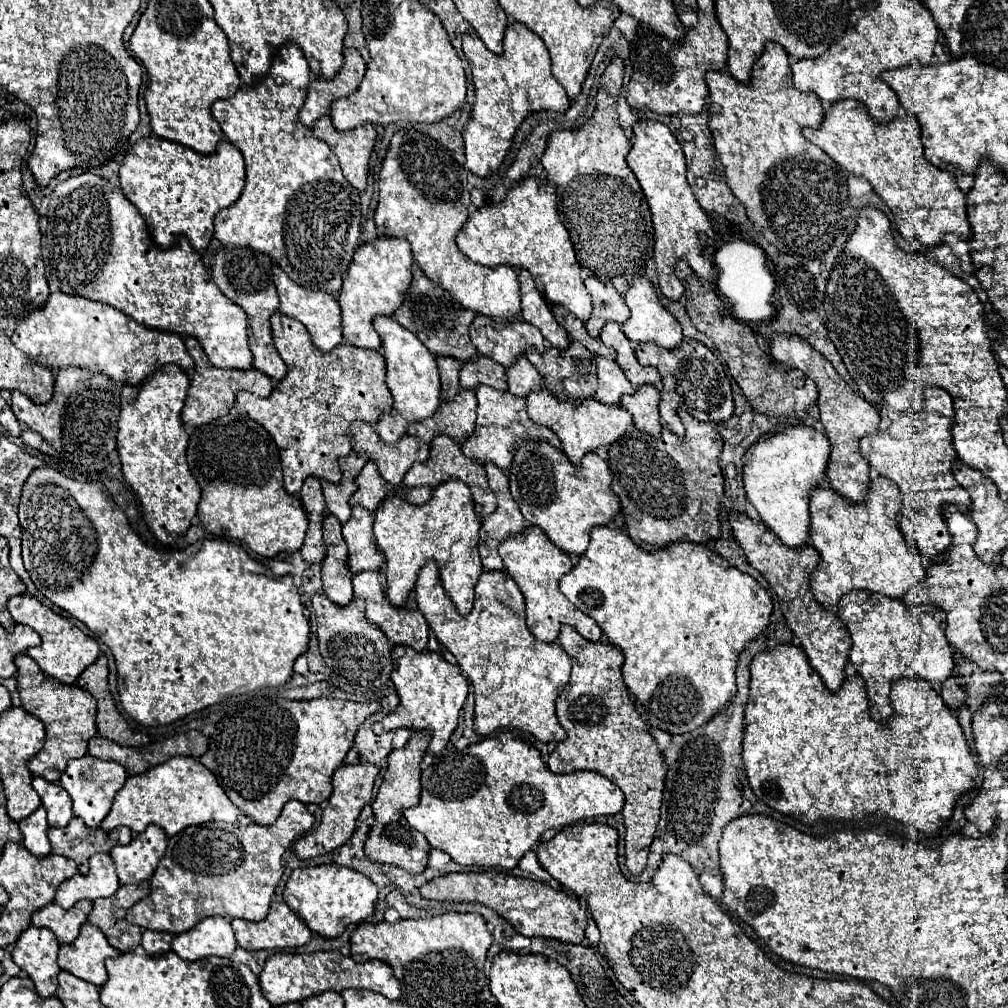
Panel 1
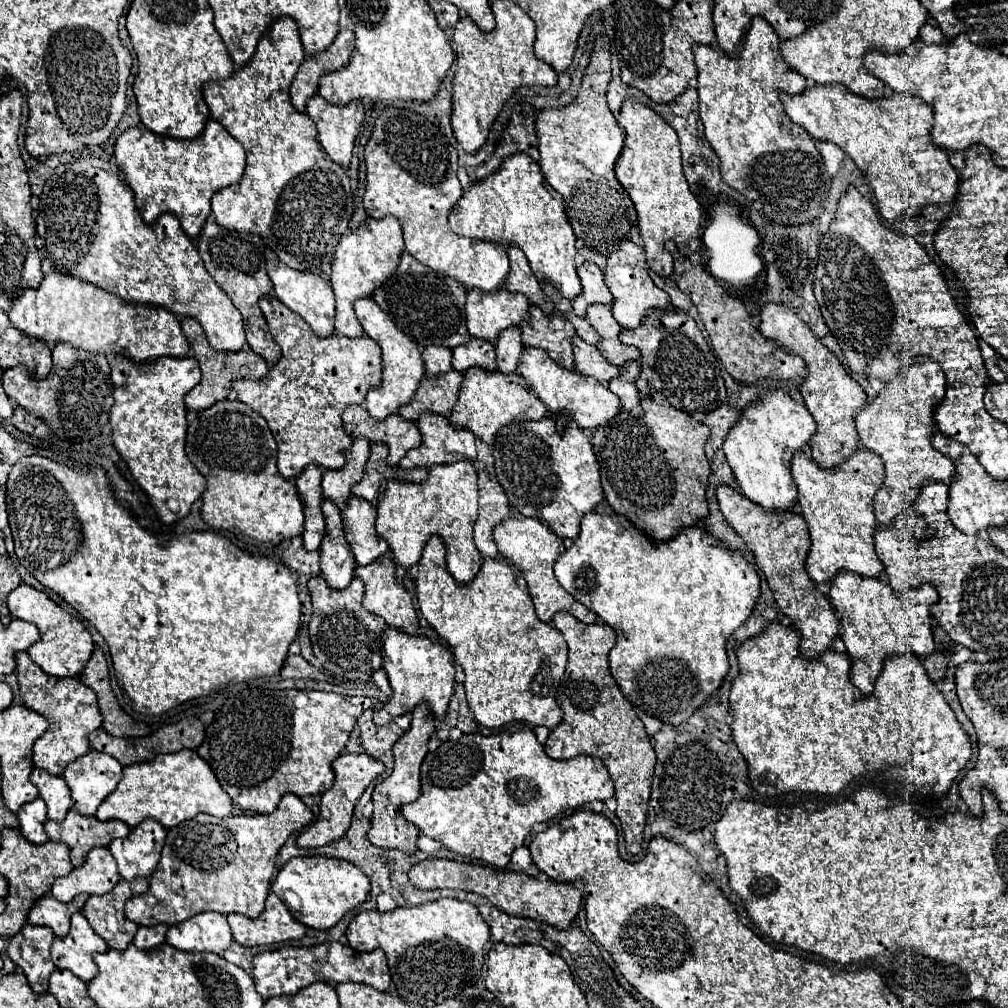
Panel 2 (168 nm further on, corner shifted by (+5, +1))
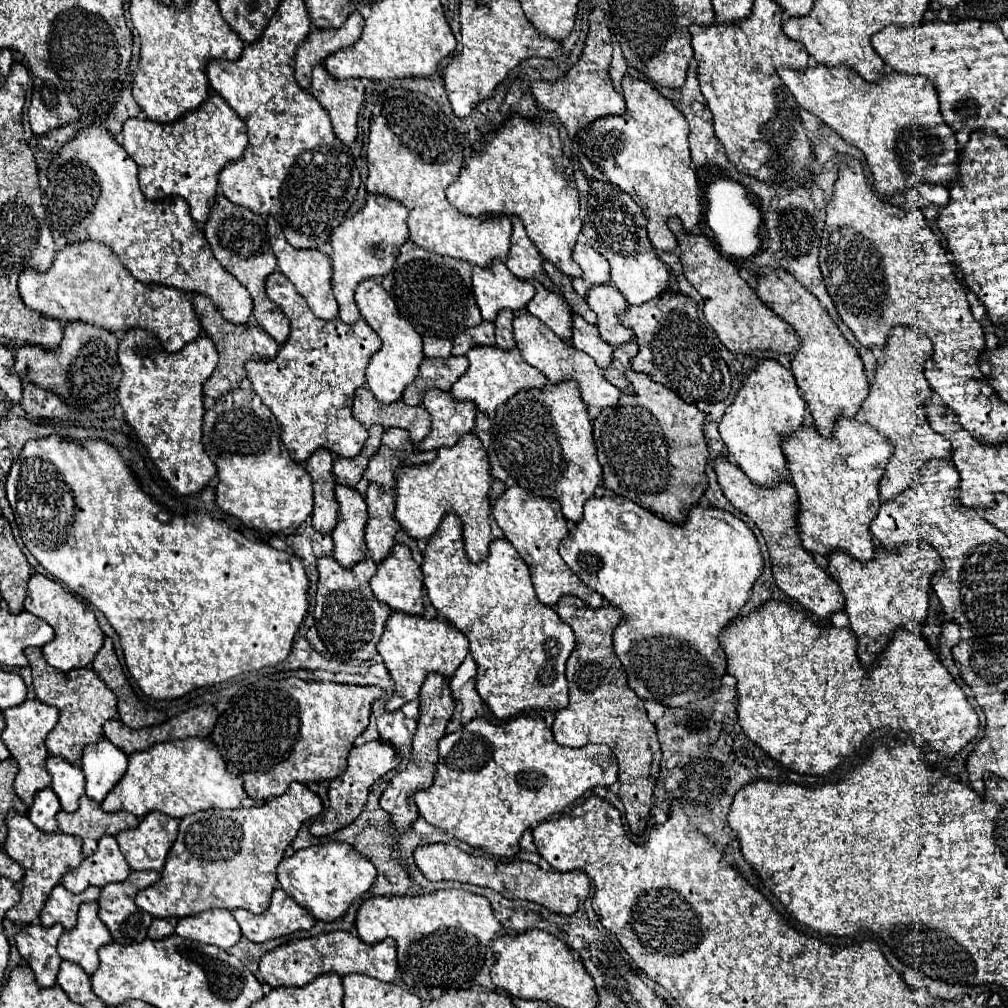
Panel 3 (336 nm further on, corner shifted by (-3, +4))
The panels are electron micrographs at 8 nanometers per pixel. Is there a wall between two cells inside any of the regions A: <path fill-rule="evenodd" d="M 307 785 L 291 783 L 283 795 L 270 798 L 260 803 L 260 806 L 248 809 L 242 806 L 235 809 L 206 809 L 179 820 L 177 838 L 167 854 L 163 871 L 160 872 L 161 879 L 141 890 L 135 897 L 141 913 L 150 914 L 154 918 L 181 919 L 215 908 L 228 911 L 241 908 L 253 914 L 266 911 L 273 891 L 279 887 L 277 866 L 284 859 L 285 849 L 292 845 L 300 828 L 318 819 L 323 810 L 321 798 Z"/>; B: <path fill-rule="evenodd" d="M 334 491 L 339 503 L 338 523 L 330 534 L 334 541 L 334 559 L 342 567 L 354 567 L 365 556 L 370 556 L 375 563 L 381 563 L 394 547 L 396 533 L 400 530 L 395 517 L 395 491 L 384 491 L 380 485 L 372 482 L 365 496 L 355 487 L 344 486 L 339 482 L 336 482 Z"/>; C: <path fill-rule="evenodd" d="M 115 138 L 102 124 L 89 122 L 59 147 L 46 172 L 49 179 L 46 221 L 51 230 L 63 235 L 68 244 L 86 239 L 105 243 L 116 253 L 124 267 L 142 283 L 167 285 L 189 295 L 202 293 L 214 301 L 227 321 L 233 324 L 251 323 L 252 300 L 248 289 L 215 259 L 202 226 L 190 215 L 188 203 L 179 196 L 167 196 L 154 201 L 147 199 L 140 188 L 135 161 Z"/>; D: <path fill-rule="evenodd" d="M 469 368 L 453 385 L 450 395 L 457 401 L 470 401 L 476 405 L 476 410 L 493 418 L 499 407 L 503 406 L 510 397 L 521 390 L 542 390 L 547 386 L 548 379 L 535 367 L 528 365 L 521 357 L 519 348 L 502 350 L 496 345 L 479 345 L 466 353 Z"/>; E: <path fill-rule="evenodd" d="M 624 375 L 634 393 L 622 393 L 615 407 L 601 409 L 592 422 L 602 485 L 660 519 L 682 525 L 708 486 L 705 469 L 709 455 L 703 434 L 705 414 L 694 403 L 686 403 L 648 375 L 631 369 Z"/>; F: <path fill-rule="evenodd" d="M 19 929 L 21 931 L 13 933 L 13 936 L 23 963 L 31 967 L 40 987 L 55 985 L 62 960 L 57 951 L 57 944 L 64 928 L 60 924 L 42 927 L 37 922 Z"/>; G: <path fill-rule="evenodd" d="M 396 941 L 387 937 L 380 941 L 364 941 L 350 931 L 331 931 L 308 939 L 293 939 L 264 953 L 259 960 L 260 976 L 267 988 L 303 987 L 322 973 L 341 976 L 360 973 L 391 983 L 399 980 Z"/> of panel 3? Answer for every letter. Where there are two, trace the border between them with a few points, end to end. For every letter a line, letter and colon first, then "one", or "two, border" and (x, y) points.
A: one
B: two, border (365, 496), (368, 518), (364, 527), (364, 541), (368, 555)
C: one
D: one
E: one
F: one
G: one

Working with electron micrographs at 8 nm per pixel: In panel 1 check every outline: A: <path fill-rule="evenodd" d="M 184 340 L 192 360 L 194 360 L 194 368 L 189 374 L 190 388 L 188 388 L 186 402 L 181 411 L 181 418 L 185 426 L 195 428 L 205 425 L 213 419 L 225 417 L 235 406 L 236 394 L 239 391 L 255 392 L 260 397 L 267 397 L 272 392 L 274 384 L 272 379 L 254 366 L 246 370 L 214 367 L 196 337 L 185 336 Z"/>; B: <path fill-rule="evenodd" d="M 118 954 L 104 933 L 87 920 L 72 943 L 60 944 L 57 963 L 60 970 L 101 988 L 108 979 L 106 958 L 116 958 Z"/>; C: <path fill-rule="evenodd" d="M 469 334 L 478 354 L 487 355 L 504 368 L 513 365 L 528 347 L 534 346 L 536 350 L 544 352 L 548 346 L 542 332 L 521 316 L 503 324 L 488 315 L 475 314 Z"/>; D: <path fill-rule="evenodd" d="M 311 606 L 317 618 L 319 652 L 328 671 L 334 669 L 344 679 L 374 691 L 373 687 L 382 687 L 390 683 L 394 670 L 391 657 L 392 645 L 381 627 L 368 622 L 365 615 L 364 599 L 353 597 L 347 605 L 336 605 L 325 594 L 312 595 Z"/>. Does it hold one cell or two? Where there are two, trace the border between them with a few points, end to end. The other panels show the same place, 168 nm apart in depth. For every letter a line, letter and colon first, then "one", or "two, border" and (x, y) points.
A: one
B: one
C: one
D: one

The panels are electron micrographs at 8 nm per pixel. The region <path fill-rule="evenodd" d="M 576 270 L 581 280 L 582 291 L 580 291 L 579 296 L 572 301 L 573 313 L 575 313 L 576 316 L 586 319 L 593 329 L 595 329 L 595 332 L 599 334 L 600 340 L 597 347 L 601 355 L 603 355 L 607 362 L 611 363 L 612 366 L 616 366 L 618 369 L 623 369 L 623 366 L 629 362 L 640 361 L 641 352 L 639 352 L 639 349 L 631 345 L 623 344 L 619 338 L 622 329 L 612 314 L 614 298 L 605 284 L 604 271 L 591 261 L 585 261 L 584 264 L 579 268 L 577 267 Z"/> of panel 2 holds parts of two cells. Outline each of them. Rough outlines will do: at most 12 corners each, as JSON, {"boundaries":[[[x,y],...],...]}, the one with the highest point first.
{"boundaries":[[[591,261],[577,267],[582,284],[573,313],[586,319],[588,306],[612,307],[604,271]],[[588,306],[586,320],[599,334],[598,350],[623,369],[640,361],[639,349],[621,342],[612,307]]]}

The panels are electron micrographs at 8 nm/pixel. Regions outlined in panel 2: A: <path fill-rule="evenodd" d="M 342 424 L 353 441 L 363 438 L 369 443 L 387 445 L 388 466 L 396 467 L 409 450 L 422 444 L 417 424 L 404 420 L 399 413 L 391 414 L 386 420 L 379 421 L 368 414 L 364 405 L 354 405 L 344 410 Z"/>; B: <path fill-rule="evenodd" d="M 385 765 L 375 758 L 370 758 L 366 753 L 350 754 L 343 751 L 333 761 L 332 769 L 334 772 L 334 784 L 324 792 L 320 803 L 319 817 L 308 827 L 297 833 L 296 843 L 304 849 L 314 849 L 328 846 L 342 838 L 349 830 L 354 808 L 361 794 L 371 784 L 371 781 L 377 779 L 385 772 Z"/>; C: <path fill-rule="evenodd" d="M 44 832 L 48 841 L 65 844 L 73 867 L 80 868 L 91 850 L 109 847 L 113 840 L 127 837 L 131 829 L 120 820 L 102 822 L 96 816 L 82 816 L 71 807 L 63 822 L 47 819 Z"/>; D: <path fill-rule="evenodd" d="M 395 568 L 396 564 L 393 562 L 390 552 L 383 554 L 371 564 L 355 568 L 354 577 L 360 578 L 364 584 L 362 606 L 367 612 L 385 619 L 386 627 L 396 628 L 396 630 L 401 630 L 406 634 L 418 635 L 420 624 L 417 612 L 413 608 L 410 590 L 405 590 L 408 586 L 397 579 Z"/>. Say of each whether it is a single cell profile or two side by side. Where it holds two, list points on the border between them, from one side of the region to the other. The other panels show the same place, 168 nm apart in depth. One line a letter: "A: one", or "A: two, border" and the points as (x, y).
A: one
B: one
C: one
D: one

